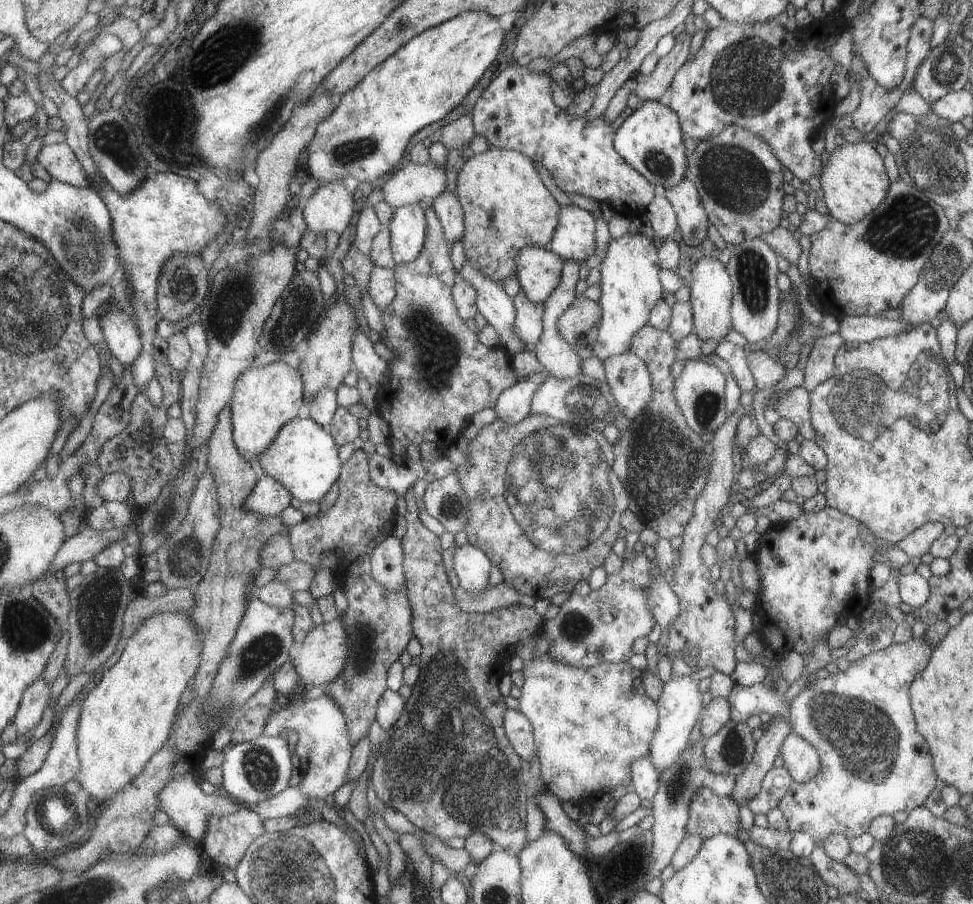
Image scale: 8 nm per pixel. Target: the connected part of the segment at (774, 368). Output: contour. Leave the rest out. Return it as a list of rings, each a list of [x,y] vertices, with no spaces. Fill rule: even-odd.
[[[746,352],[745,358],[755,384],[754,391],[771,388],[786,374],[784,367],[767,352]]]

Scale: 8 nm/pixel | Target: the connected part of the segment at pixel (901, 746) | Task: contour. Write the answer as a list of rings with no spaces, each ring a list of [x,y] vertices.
[[[909,638],[906,642],[892,643],[886,648],[873,650],[853,662],[845,671],[828,674],[789,700],[785,718],[791,731],[816,748],[820,758],[820,770],[809,782],[795,782],[776,805],[785,818],[791,832],[805,832],[818,844],[829,834],[839,833],[853,839],[868,832],[873,818],[893,815],[898,811],[909,813],[922,806],[935,786],[935,774],[931,766],[928,742],[917,732],[916,718],[909,701],[911,680],[928,665],[933,650],[923,638]]]

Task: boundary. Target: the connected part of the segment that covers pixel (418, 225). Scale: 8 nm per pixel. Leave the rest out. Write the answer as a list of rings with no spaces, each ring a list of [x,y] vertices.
[[[421,204],[401,206],[396,210],[391,228],[391,247],[398,265],[415,262],[423,248],[429,234],[429,220],[427,212]]]

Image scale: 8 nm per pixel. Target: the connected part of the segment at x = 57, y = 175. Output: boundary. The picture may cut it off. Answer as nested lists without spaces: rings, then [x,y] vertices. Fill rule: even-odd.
[[[53,143],[44,146],[38,154],[39,164],[55,180],[77,188],[89,188],[89,176],[83,164],[68,143]]]

